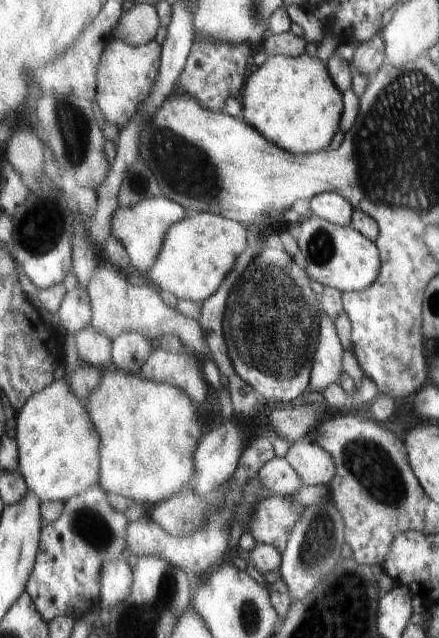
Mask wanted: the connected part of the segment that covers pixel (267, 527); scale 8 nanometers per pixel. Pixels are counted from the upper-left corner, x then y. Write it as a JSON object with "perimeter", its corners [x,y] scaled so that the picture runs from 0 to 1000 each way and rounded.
{"perimeter":[[[667,777],[597,779],[583,788],[567,835],[585,853],[620,854],[642,868],[692,798]]]}

